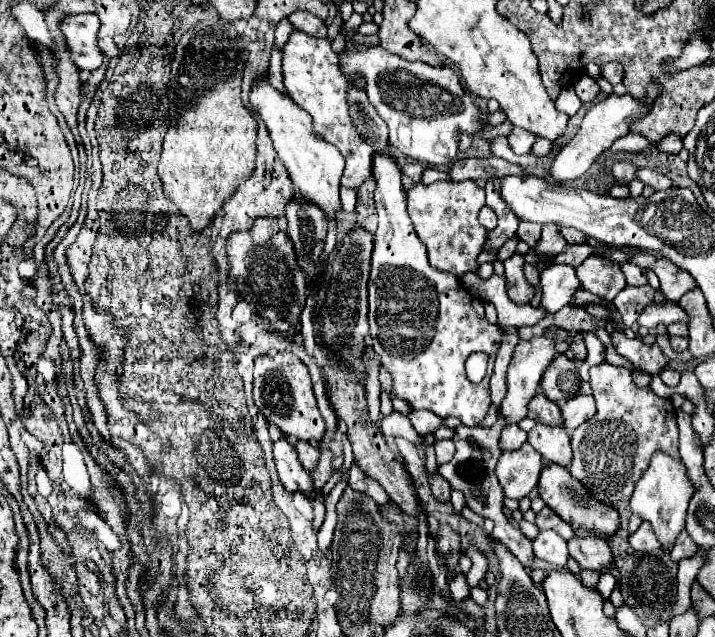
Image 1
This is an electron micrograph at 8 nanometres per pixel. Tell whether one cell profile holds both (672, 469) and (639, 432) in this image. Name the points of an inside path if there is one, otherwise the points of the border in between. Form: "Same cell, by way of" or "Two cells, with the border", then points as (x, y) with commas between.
Two cells, with the border (629, 502), (635, 490), (635, 483), (647, 471), (651, 457), (655, 453), (663, 452), (675, 459), (681, 460)

